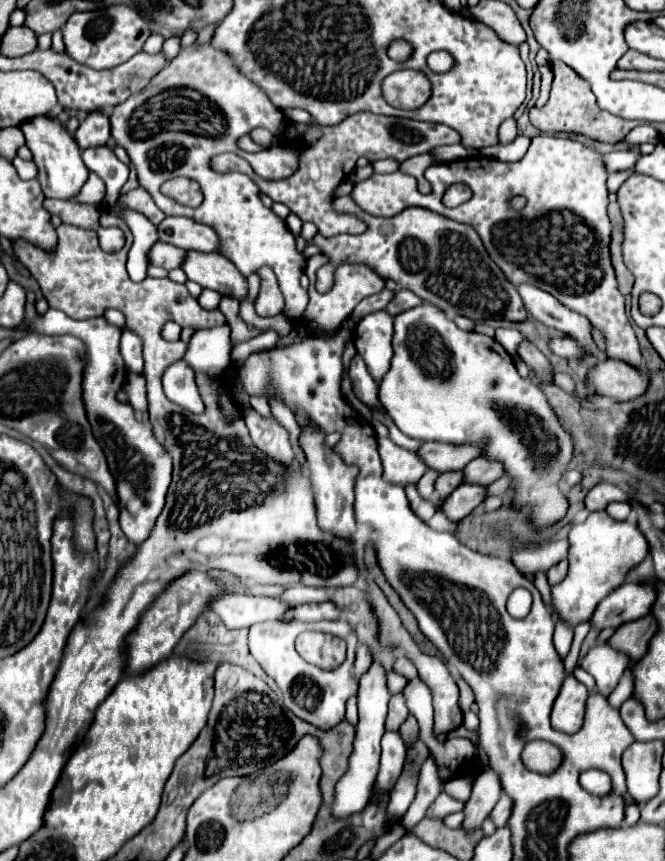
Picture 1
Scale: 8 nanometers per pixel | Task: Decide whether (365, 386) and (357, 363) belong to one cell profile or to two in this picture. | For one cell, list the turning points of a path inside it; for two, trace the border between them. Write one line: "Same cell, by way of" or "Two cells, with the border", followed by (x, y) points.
Same cell, by way of (361, 374)

